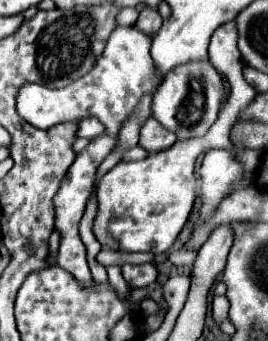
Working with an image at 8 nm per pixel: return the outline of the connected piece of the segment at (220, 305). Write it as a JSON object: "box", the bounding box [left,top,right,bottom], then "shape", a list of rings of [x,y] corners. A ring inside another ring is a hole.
{"box":[212,295,229,323],"shape":[[[215,295],[212,300],[212,316],[215,317],[215,321],[221,323],[223,319],[227,319],[227,311],[229,311],[227,297]]]}

